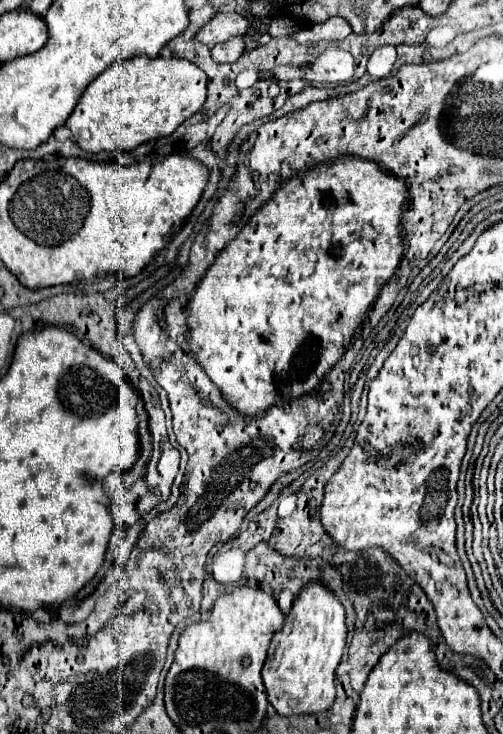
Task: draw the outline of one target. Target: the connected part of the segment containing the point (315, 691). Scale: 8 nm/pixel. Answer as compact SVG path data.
M320 582L306 584L296 596L284 628L276 632L262 668L268 702L278 714L314 714L332 708L336 698L336 668L346 644L346 614L342 604Z

